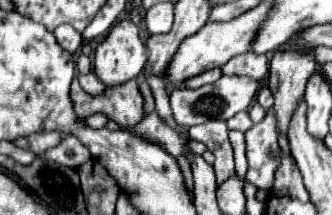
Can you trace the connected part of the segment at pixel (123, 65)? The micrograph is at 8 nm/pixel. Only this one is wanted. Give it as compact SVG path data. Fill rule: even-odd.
M131 20L117 22L95 50L95 74L105 86L137 78L147 62L147 50L139 28Z

